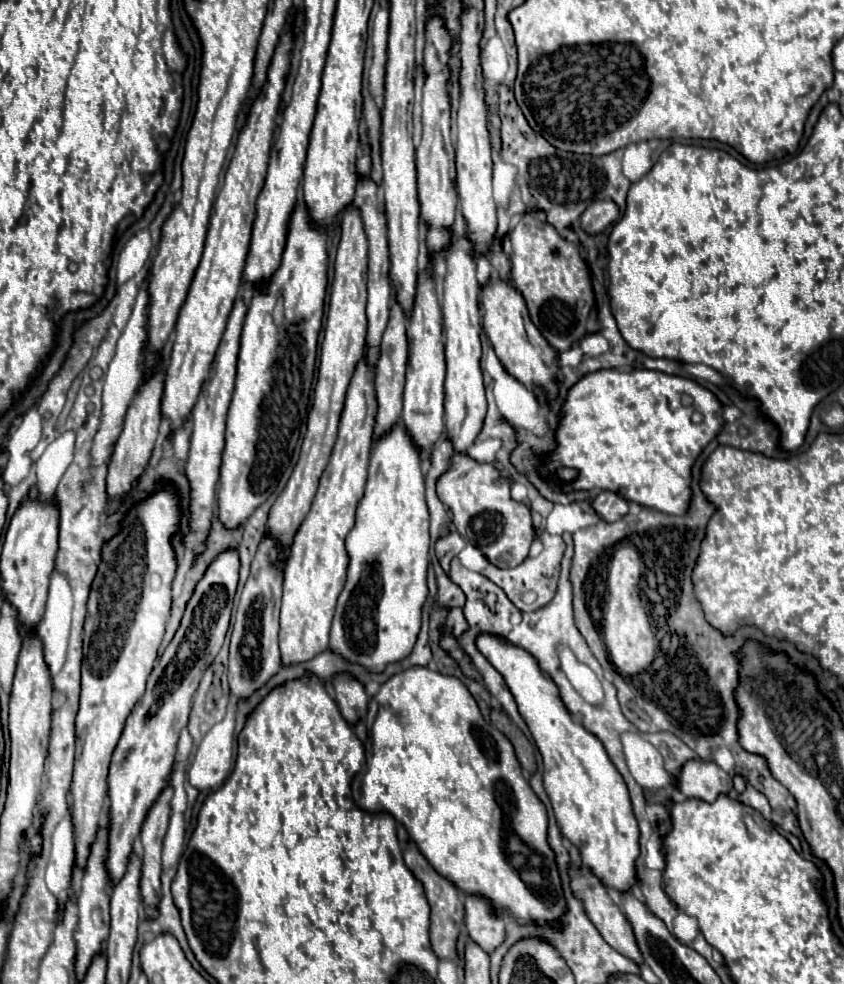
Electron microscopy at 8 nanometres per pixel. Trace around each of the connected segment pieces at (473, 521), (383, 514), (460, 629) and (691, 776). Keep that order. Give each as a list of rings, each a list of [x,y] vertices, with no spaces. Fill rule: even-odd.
[[[455,454],[449,472],[445,472],[437,482],[437,494],[453,512],[457,532],[469,544],[477,546],[497,568],[519,566],[527,558],[535,536],[529,506],[513,500],[509,490],[509,480],[505,480],[493,464],[479,464],[467,454]]]
[[[399,422],[371,450],[369,476],[363,498],[357,504],[355,526],[345,538],[349,556],[347,580],[339,594],[333,626],[331,652],[343,656],[349,664],[359,664],[369,672],[383,672],[387,664],[407,658],[421,630],[421,610],[429,596],[427,566],[429,566],[429,512],[425,504],[425,480],[421,474],[421,454],[411,442],[405,426]]]
[[[461,608],[449,610],[447,622],[445,622],[447,634],[451,634],[455,640],[459,640],[461,634],[463,634],[467,628],[469,628],[469,624],[467,624],[467,620],[465,620],[465,616],[463,616],[463,610],[461,610]]]
[[[689,760],[677,778],[677,788],[687,798],[713,802],[719,794],[731,794],[733,778],[717,764],[705,760]]]

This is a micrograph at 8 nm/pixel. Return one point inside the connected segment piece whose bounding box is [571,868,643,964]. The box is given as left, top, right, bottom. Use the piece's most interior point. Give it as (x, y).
(604, 913)

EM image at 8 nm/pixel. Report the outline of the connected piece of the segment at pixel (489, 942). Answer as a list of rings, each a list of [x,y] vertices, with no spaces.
[[[465,896],[465,928],[469,938],[487,954],[505,942],[505,924],[491,912],[491,904],[481,896]]]

